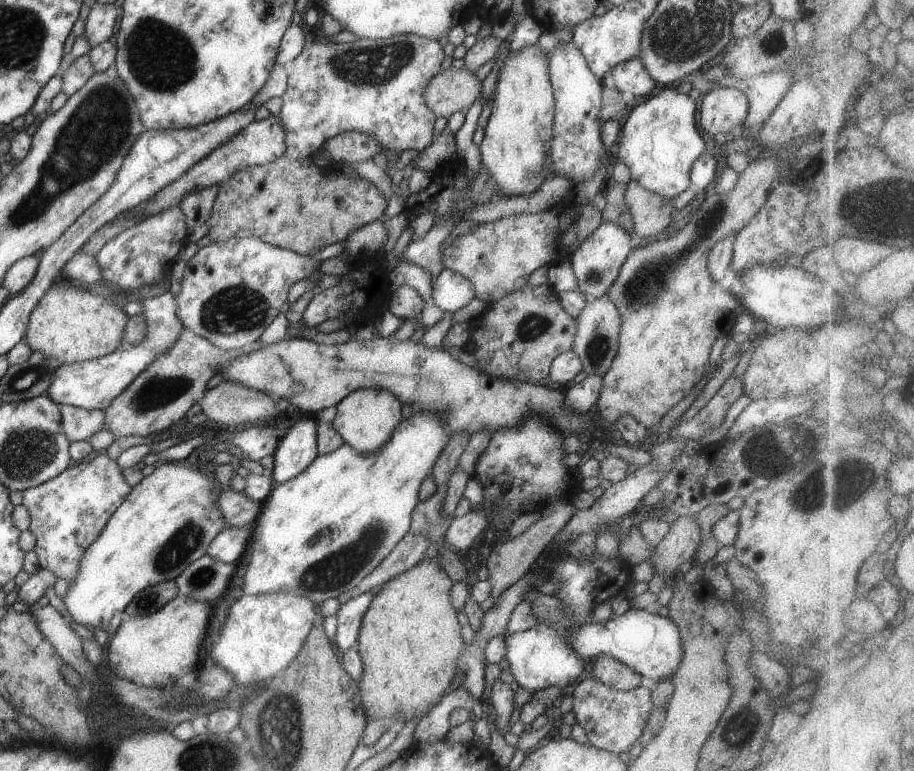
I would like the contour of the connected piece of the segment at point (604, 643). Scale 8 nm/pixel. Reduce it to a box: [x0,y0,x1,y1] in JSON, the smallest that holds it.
[571,609,683,683]

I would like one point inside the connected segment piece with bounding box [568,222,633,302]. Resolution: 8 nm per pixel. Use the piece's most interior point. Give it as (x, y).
(597, 262)

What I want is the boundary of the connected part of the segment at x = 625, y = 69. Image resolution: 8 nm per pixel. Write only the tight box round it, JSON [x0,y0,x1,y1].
[611,57,656,96]

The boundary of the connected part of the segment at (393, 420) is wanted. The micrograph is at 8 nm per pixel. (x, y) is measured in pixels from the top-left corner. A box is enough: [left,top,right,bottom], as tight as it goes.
[331,389,402,453]

